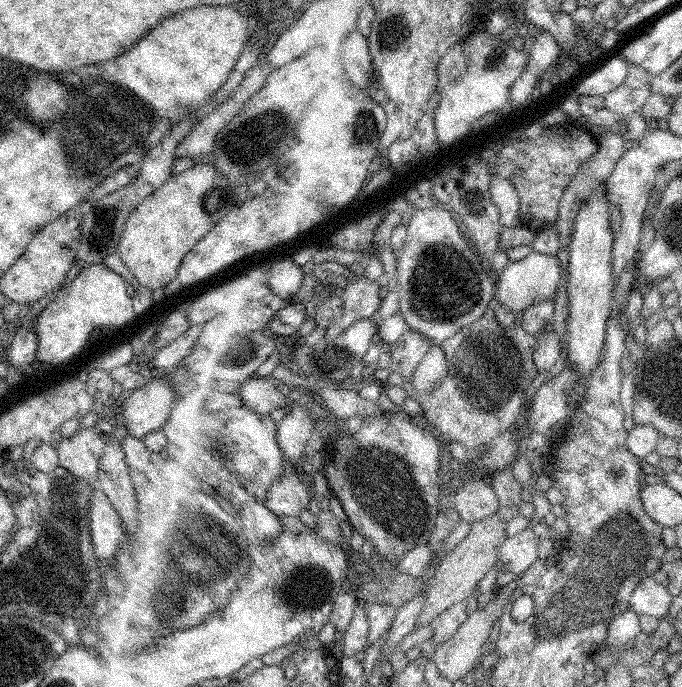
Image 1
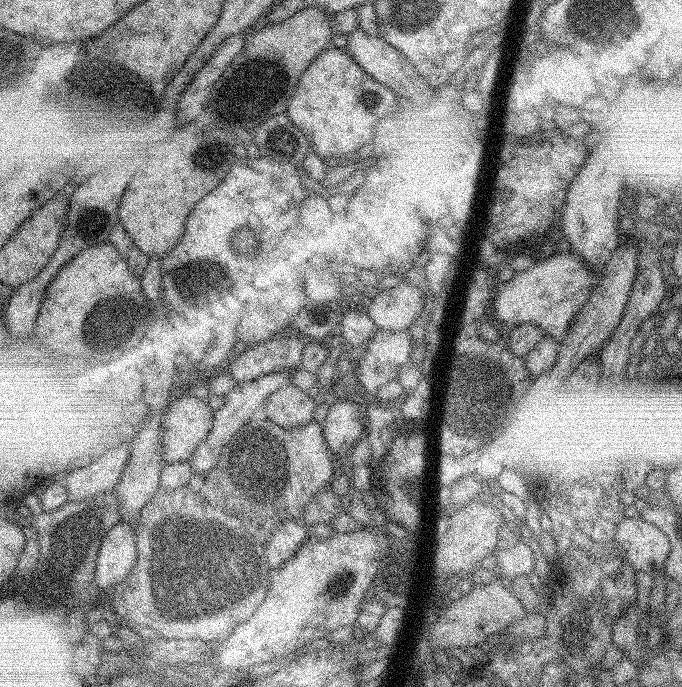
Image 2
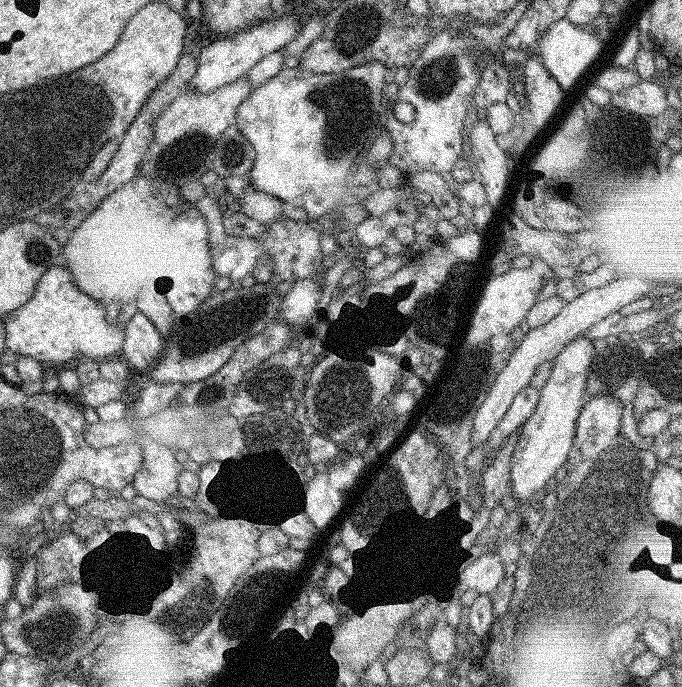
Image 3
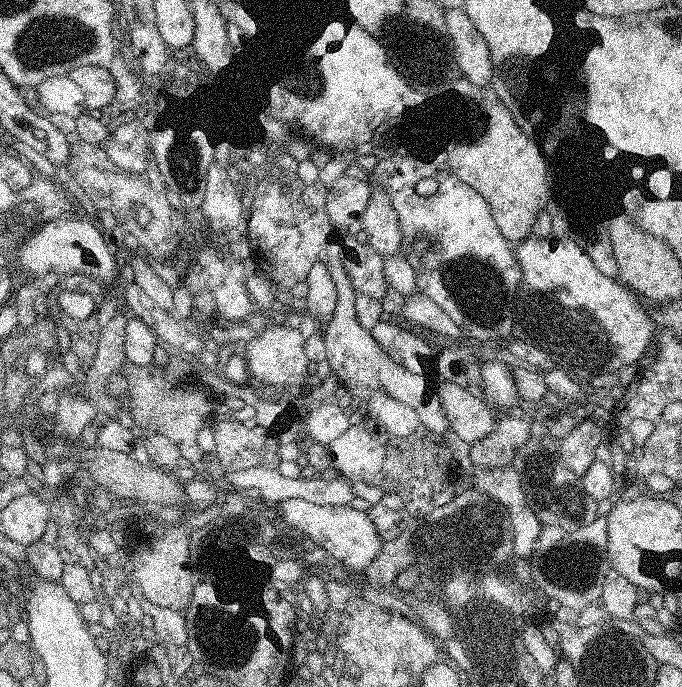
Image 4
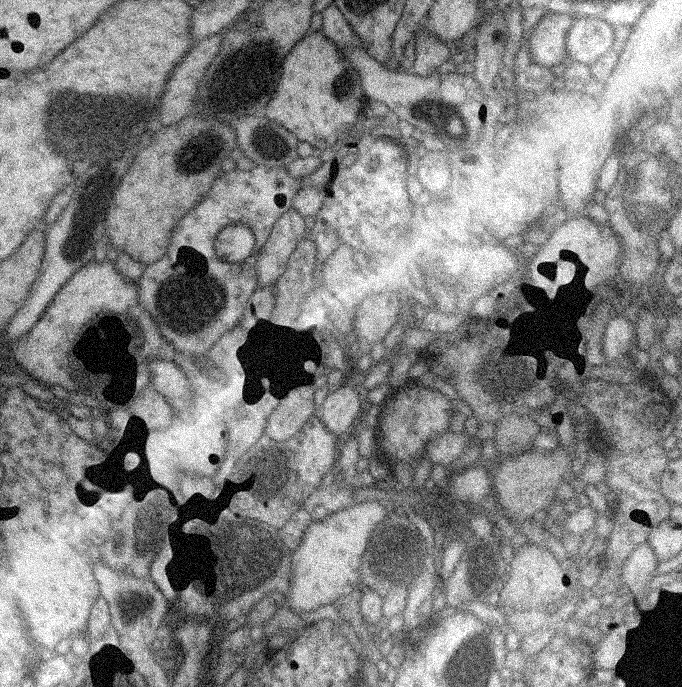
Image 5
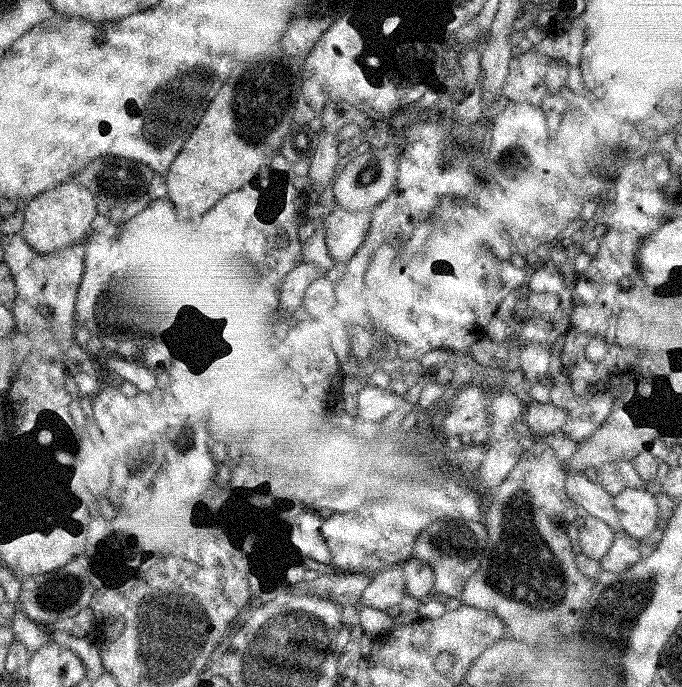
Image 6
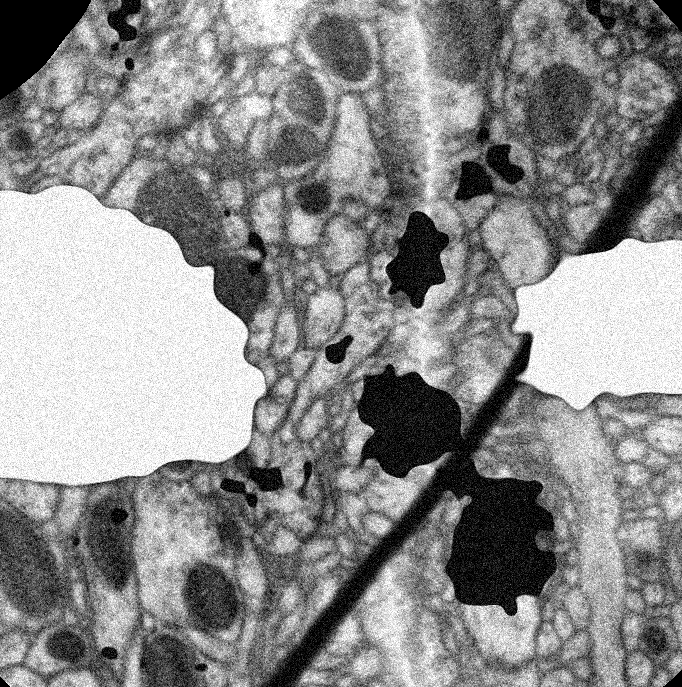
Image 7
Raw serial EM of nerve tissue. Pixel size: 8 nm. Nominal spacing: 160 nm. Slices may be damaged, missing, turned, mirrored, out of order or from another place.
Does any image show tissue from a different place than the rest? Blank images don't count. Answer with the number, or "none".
none

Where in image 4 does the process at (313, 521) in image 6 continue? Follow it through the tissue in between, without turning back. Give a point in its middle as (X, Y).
(389, 525)

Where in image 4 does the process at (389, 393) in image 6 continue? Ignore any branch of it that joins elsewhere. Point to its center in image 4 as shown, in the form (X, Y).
(326, 423)

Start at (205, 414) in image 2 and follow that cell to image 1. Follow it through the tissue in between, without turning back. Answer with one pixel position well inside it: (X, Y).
(146, 408)

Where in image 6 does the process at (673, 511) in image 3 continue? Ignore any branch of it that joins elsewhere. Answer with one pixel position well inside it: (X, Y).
(638, 513)

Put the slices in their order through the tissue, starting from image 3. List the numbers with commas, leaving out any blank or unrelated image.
3, 1, 2, 5, 4, 7, 6

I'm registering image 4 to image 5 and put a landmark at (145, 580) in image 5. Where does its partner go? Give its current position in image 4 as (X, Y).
(562, 551)

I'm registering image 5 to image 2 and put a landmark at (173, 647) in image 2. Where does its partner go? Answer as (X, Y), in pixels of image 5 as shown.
(217, 641)

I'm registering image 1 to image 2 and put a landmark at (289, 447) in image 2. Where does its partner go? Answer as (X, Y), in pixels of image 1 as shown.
(251, 433)

